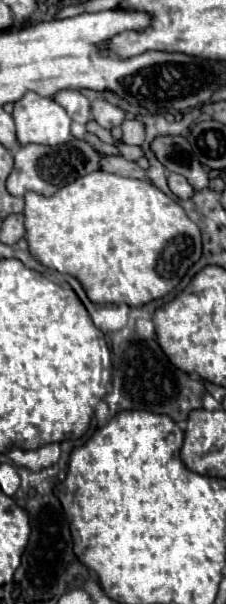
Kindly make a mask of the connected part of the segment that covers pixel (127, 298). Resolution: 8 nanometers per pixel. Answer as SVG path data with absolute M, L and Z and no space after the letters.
M93 171L91 175L83 175L83 179L75 179L67 187L61 187L51 197L27 193L23 215L31 255L49 269L73 275L83 285L87 297L101 305L125 303L129 307L141 307L153 299L165 297L201 257L199 227L185 215L177 201L167 197L151 181Z

